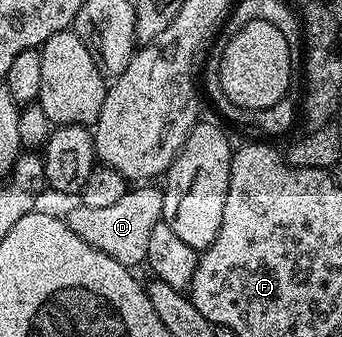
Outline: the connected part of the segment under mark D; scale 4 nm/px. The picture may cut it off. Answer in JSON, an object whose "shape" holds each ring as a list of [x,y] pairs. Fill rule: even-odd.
{"shape":[[[136,185],[109,207],[90,209],[83,205],[76,205],[69,215],[66,215],[68,228],[86,245],[106,253],[114,261],[118,261],[129,269],[143,264],[148,258],[150,249],[150,233],[154,233],[154,225],[158,225],[164,218],[164,193],[156,185]]]}

